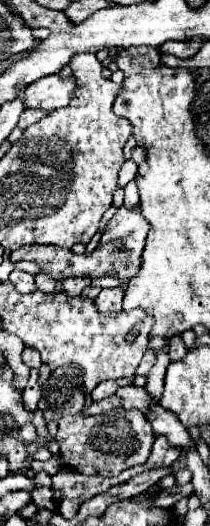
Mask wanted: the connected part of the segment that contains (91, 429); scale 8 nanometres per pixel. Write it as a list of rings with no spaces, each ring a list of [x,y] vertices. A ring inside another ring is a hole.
[[[118,407],[108,415],[98,417],[84,417],[82,413],[62,417],[58,421],[56,441],[60,445],[60,457],[64,467],[76,469],[84,475],[116,477],[124,469],[148,461],[154,443],[154,431],[150,421],[140,411],[126,411],[124,407]]]

